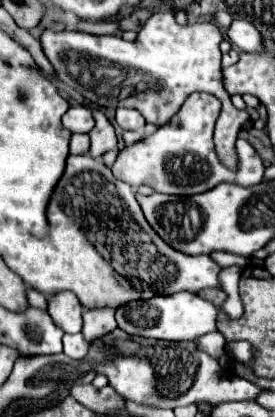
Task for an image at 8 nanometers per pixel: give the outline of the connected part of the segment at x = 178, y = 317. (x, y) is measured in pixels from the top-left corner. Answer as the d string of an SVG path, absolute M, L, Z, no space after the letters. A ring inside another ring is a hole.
M186 291L166 297L152 297L146 301L132 301L116 307L116 321L120 329L128 331L130 335L144 335L150 339L164 339L164 341L194 341L204 333L216 331L214 327L216 315L218 307Z

